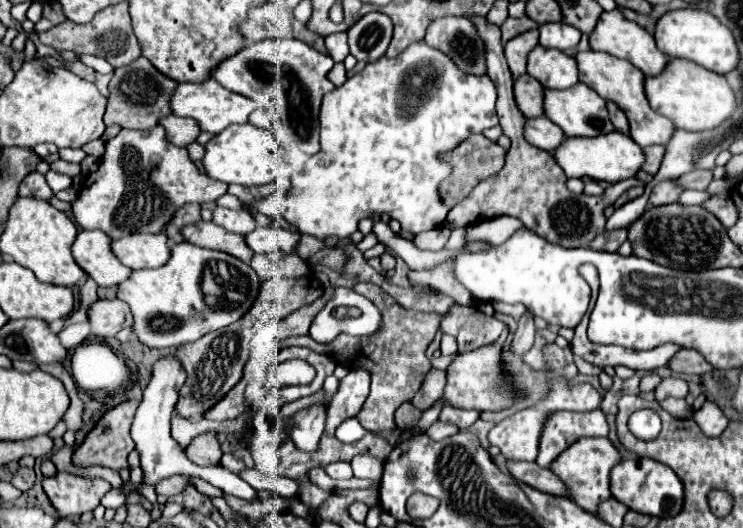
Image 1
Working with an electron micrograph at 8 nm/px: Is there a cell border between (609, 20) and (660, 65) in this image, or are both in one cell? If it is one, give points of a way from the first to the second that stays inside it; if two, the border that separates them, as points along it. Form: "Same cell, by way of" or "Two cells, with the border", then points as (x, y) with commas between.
Same cell, by way of (638, 39)

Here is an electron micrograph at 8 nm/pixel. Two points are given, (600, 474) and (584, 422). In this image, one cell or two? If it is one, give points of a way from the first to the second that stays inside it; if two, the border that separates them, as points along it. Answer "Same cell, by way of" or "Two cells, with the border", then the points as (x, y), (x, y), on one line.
Two cells, with the border (550, 468), (564, 451), (567, 451), (574, 443), (578, 442), (578, 439), (588, 437), (608, 438)

